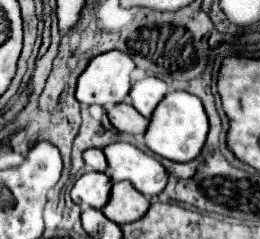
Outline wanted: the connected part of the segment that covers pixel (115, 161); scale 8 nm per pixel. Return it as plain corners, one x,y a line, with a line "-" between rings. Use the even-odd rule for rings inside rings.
112,143
102,151
108,161
106,175
112,181
130,181
146,197
154,197
164,189
168,181
166,169
158,159
146,155
136,145

